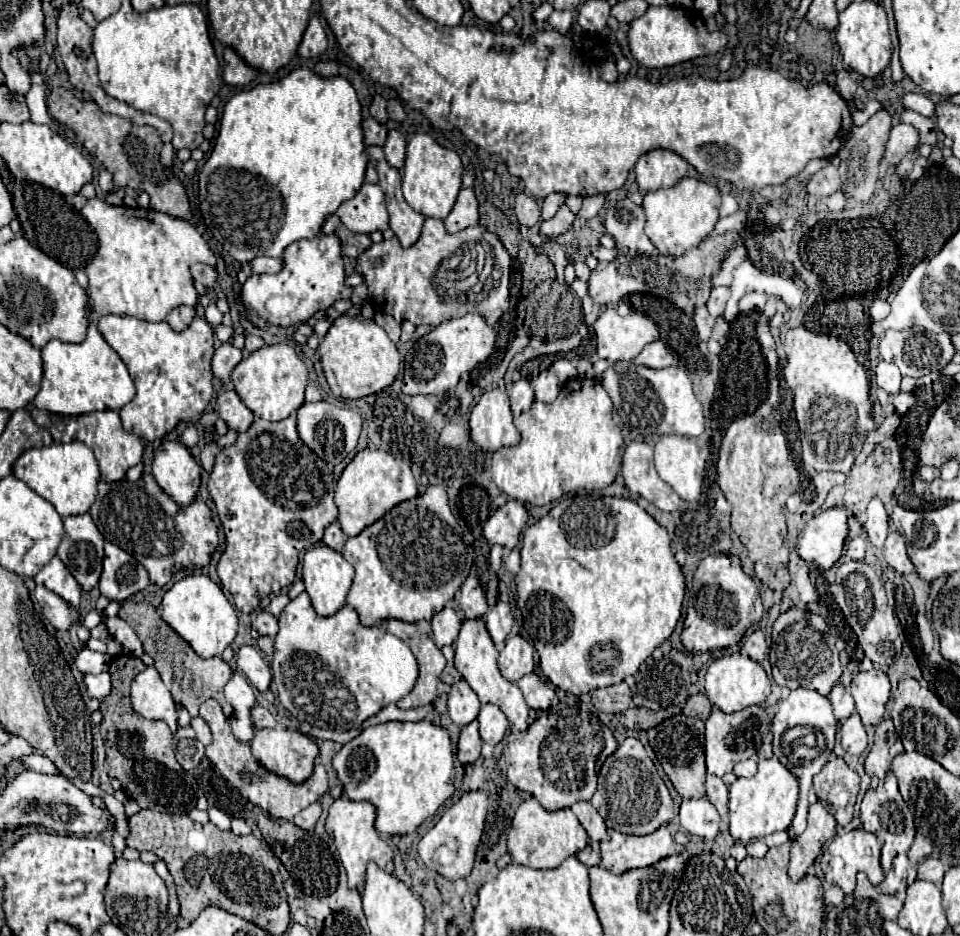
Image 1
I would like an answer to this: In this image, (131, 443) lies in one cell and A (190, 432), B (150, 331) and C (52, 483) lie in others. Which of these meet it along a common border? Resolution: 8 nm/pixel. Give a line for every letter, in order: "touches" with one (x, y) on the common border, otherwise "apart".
A: apart
B: touches (128, 431)
C: touches (89, 447)

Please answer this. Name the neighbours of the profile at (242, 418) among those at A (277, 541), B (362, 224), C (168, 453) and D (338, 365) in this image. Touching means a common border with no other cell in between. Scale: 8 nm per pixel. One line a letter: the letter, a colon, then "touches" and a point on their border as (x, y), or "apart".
A: touches (248, 427)
B: apart
C: apart
D: apart

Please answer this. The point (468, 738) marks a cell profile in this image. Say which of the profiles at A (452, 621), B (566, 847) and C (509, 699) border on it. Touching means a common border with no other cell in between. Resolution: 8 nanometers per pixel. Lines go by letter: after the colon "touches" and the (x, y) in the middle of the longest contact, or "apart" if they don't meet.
A: apart
B: apart
C: apart

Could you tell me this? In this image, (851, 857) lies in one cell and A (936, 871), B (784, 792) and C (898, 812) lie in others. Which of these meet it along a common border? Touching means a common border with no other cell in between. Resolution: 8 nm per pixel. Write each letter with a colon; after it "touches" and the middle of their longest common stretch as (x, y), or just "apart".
A: apart
B: apart
C: touches (878, 842)

